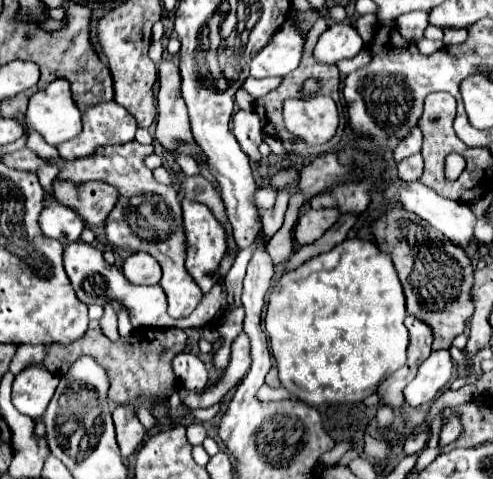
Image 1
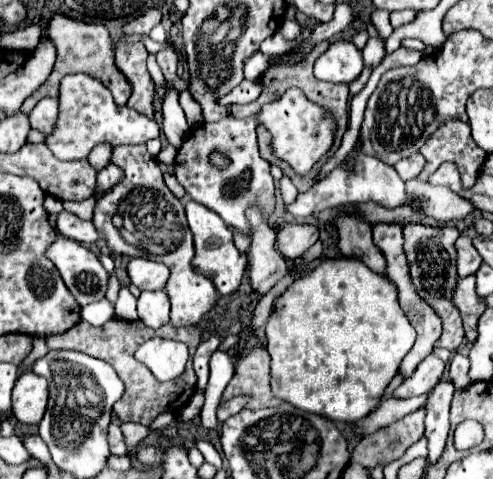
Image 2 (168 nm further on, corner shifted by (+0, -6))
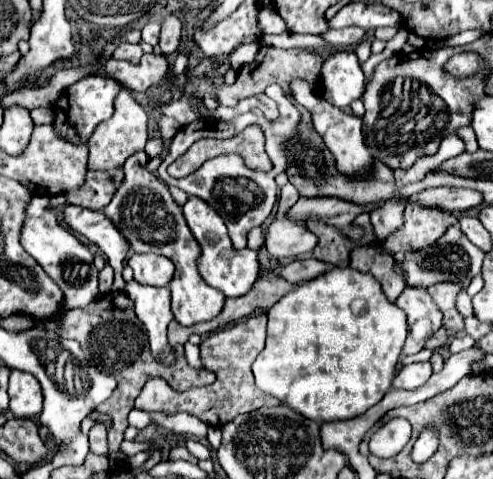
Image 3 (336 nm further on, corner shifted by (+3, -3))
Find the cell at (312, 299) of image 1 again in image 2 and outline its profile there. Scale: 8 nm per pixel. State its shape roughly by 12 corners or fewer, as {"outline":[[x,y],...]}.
{"outline":[[360,260],[302,274],[268,318],[270,388],[356,422],[416,332]]}

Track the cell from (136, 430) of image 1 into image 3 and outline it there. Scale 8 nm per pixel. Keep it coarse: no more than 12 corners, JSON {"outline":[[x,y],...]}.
{"outline":[[99,423],[89,431],[91,451],[109,453],[107,429]]}

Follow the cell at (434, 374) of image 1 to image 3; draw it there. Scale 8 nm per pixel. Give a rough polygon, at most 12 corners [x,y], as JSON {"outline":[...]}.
{"outline":[[431,363],[403,367],[393,389],[417,389],[431,377]]}

